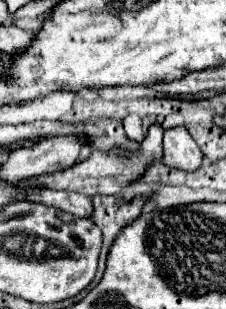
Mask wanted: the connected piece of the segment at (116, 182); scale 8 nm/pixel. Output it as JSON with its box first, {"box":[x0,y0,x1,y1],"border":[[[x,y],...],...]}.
{"box":[20,124,162,196],"border":[[[152,124],[144,142],[142,142],[142,152],[140,154],[130,154],[126,156],[124,152],[112,154],[112,152],[92,152],[86,160],[70,166],[68,170],[62,172],[54,172],[48,176],[40,176],[34,180],[26,180],[20,184],[20,188],[32,188],[32,186],[48,186],[48,188],[56,188],[56,190],[72,190],[72,192],[80,192],[84,196],[94,196],[94,194],[104,194],[104,196],[112,196],[118,194],[128,182],[140,178],[144,174],[144,170],[148,168],[150,162],[154,160],[162,160],[162,126],[160,124]]]}

